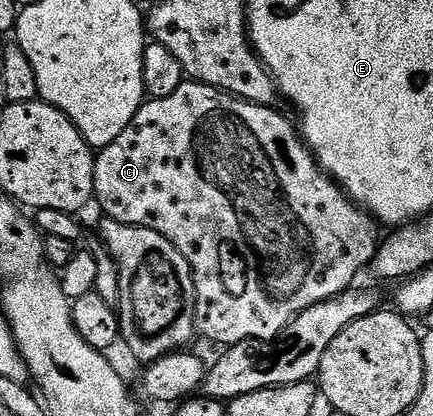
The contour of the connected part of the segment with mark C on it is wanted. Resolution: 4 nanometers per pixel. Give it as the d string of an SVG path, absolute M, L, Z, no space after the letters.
M189 79L183 80L182 85L176 90L172 91L172 95L167 97L156 97L147 100L145 103L138 108L138 113L132 119L132 123L128 127L124 127L124 131L120 131L120 135L116 135L116 139L111 145L105 145L103 149L94 158L94 196L93 200L98 201L100 208L106 212L105 216L112 221L119 221L125 225L135 225L141 229L151 229L156 231L160 235L164 235L164 239L168 239L176 246L179 251L182 252L188 259L190 269L194 273L194 286L198 292L198 316L201 318L197 322L196 329L199 334L202 333L210 341L215 341L216 344L222 345L221 347L229 347L240 343L241 341L271 341L273 337L280 336L285 329L292 323L292 319L296 319L306 309L312 307L316 303L324 303L328 299L332 299L336 295L346 292L347 289L351 288L355 284L354 277L350 273L325 273L326 265L330 269L362 269L371 264L374 260L374 254L378 251L380 244L380 236L378 237L378 229L380 230L379 222L375 221L369 213L360 205L354 204L349 197L346 196L341 185L317 163L309 163L306 165L306 160L309 162L312 157L312 150L305 141L302 140L302 135L297 124L294 125L285 117L282 113L277 113L277 108L269 105L253 105L250 101L242 101L239 97L233 97L231 93L225 93L223 89L217 89L211 85L205 85L199 81L192 81Z

